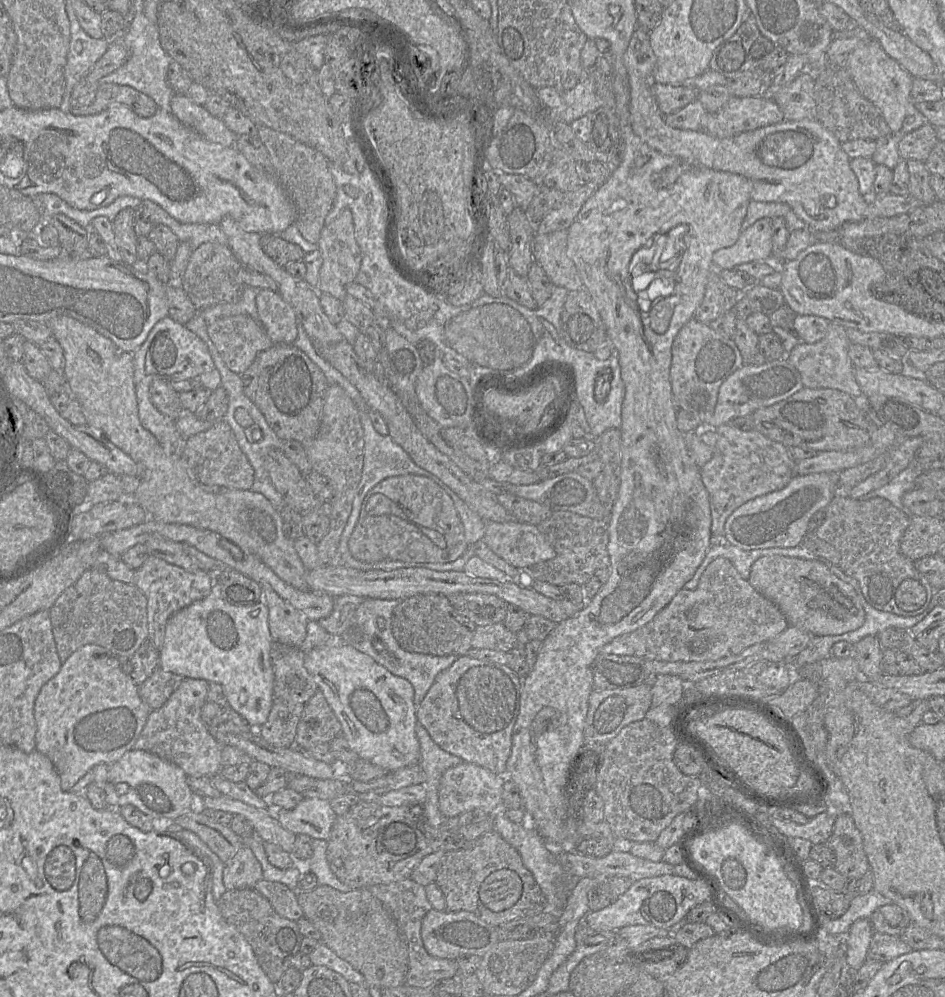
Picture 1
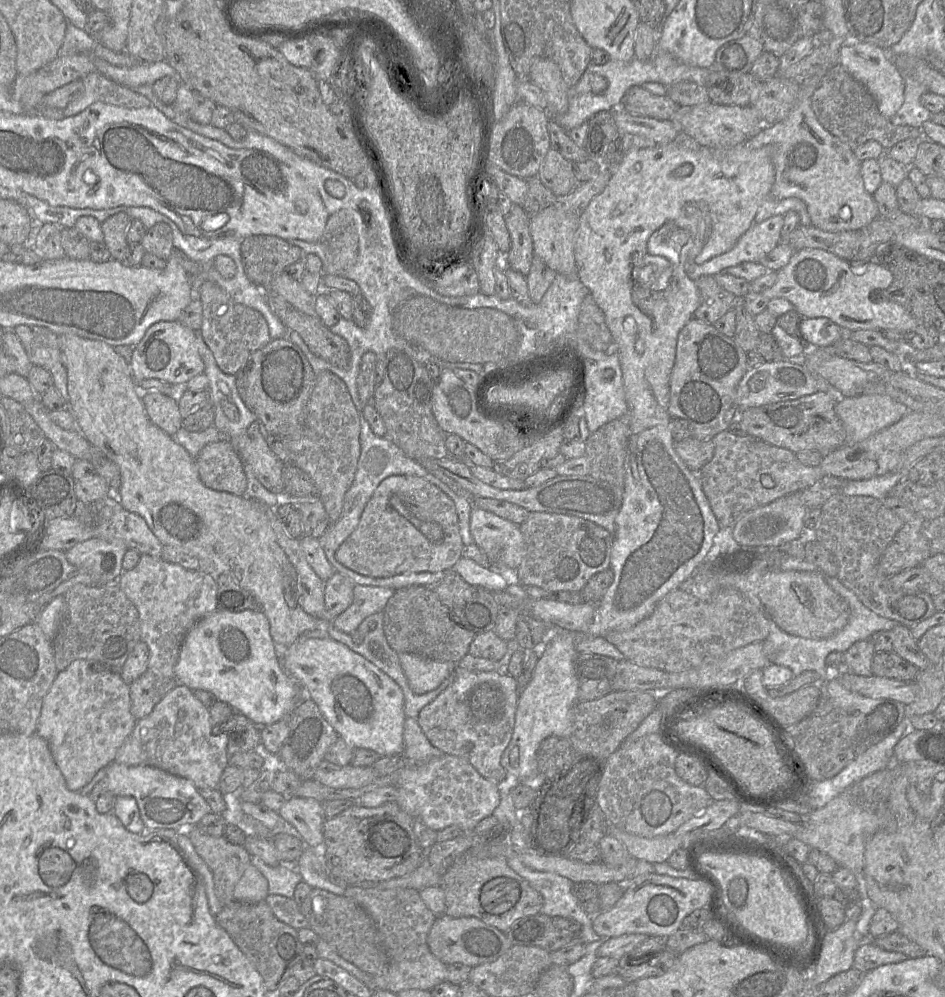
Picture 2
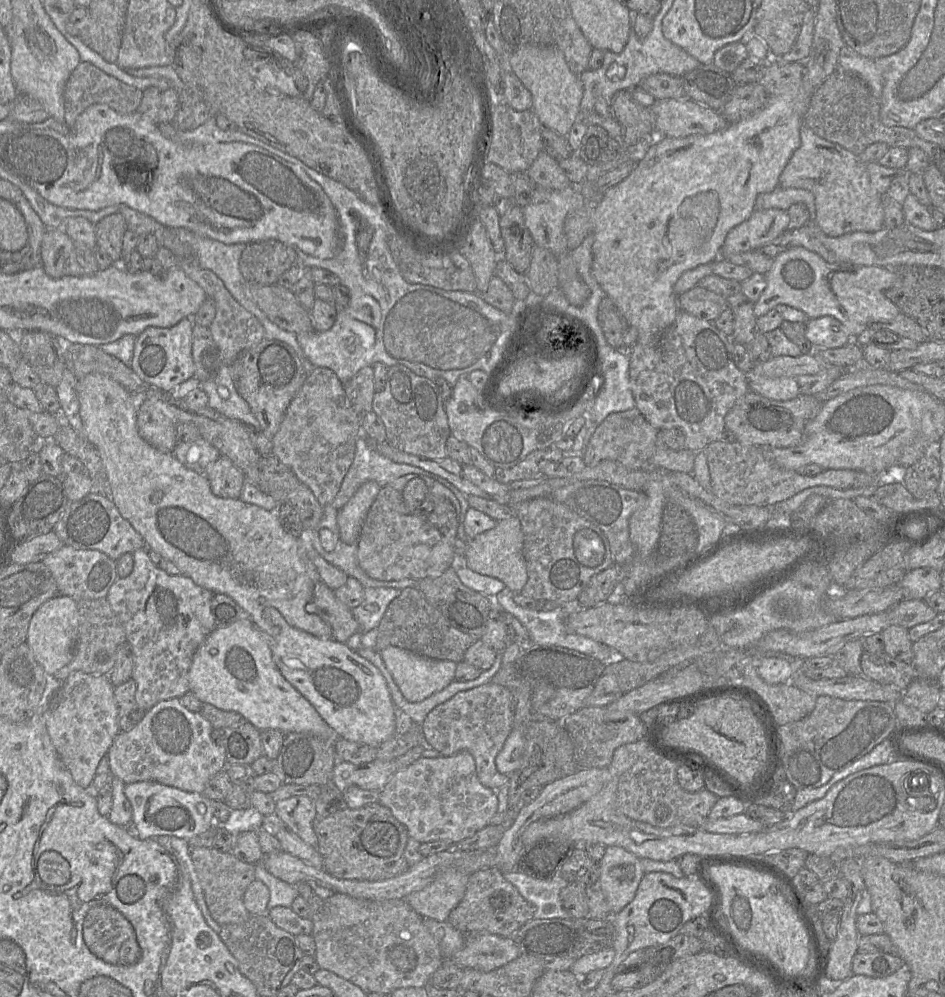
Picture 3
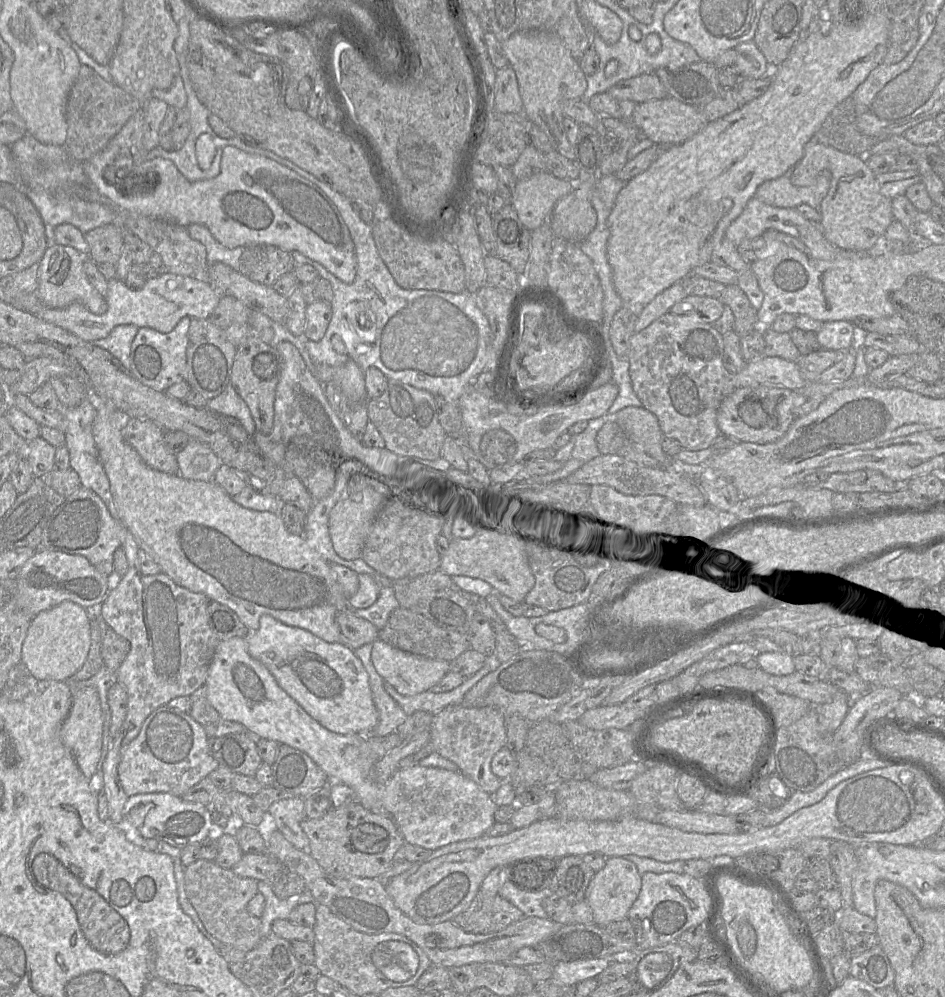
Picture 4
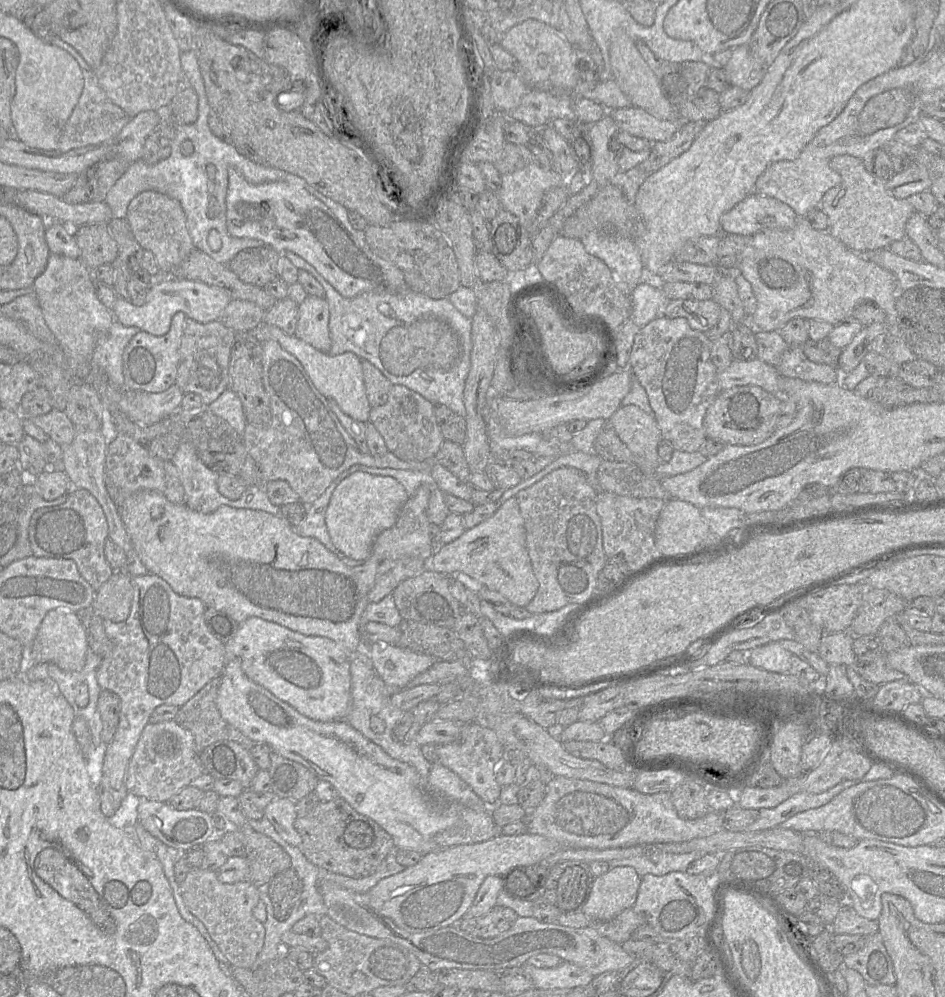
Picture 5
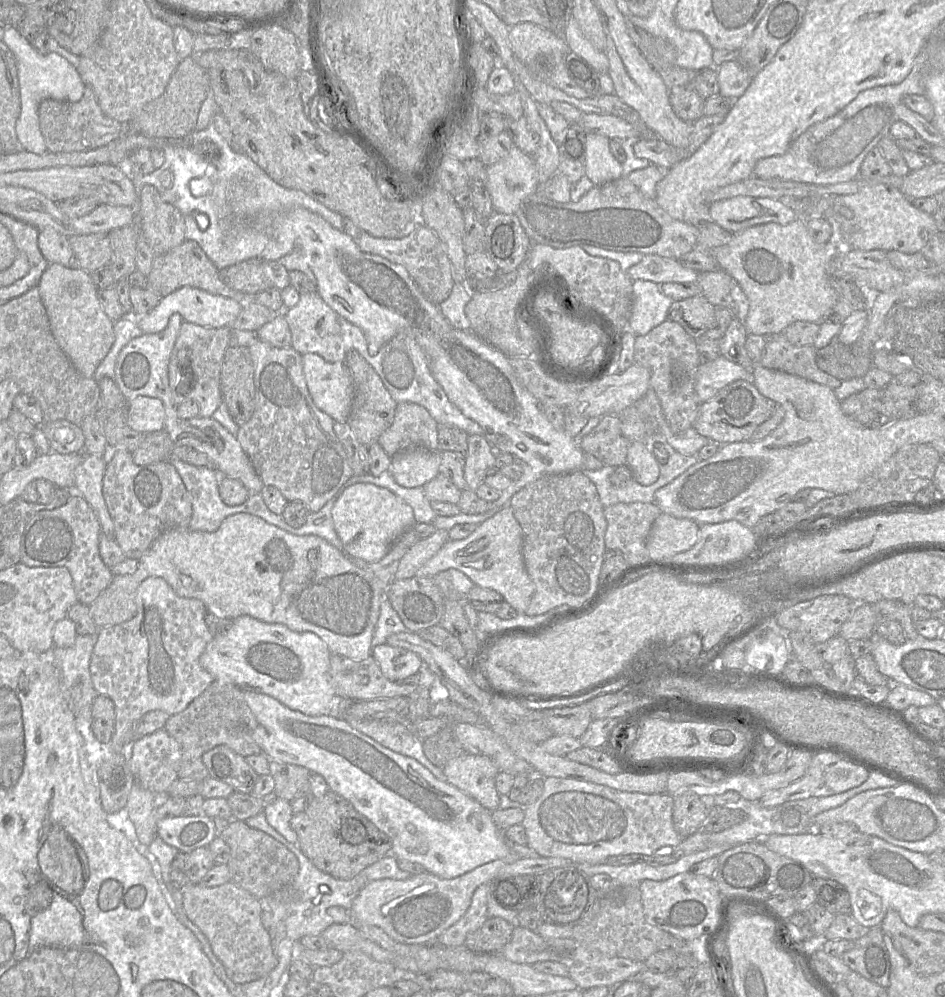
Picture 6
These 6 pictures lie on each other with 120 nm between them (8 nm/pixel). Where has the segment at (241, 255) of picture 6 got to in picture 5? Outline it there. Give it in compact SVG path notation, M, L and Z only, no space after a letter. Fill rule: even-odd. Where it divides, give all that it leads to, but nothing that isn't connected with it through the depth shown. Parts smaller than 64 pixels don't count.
M191 49L189 51L184 51L181 52L180 55L180 62L181 62L181 66L182 66L182 70L184 73L184 76L188 79L188 81L190 82L192 88L195 90L196 94L191 90L191 89L187 89L179 94L176 94L175 97L172 99L172 102L169 104L169 106L167 107L167 109L162 112L163 113L163 122L161 123L161 133L163 136L167 136L168 138L170 138L171 141L171 147L172 147L172 152L171 155L164 159L164 160L160 160L159 162L157 162L156 164L147 164L146 162L144 162L143 160L138 160L132 164L130 164L126 171L122 174L122 176L118 179L118 181L116 182L116 184L112 187L112 189L107 193L104 201L105 203L110 207L111 211L112 211L112 217L115 219L125 219L126 218L126 214L127 214L127 209L128 206L130 204L130 202L140 193L142 193L143 191L147 191L147 190L153 190L153 191L157 191L161 194L167 195L168 197L177 200L186 215L186 225L187 225L187 229L188 232L190 234L190 237L193 241L193 244L195 246L196 249L201 250L202 252L204 252L205 254L207 254L208 256L210 256L212 259L214 259L216 262L221 263L223 265L227 265L229 264L234 257L241 251L245 250L245 249L249 249L249 248L255 248L255 247L262 247L265 244L262 241L256 240L256 239L250 239L250 238L236 238L233 237L229 234L228 230L227 230L227 225L226 225L226 196L227 196L227 190L228 190L228 169L230 167L234 167L236 168L241 174L242 176L245 178L245 180L251 184L263 184L263 183L267 183L267 182L285 182L287 184L290 184L296 188L303 188L306 191L309 192L309 186L314 189L316 191L316 189L314 187L312 187L311 185L309 185L303 178L285 172L283 170L277 169L277 168L273 168L273 167L269 167L269 166L265 166L265 165L261 165L261 164L257 164L253 161L251 161L250 159L246 158L245 156L243 156L242 154L240 154L236 148L230 146L230 144L225 143L224 141L222 141L221 139L219 139L218 137L216 137L210 130L209 128L209 124L208 124L208 119L210 114L212 113L212 110L209 106L208 100L207 100L207 96L206 96L206 92L205 92L205 87L204 87L204 82L203 82L203 78L200 72L200 68L199 68L199 63L198 63L198 58L197 58L197 53L195 49ZM184 141L190 141L193 145L193 153L189 156L185 156L182 154L181 152L181 146L183 144ZM210 204L216 204L216 217L215 218L209 218L208 217L208 210L209 210L209 205Z

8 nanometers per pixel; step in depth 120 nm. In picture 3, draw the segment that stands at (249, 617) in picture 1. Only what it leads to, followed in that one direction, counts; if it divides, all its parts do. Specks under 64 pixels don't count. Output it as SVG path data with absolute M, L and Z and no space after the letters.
M251 619L215 629L193 656L190 691L203 703L239 713L259 731L305 732L335 744L339 739L337 732L281 674L273 660L272 640L255 627Z

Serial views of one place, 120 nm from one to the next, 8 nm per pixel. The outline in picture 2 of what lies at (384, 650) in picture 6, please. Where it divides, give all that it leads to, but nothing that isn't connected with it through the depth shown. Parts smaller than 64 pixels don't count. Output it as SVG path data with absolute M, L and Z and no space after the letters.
M398 653L398 658L411 689L419 695L436 689L457 665L412 653Z

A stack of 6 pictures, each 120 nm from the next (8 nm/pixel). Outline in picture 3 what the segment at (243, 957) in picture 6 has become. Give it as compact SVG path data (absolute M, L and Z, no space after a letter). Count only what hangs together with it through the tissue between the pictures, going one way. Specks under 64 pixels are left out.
M213 847L193 848L191 859L212 918L219 925L246 922L250 913L244 906L243 896L250 883L256 879L254 864L243 862L232 853L221 852Z

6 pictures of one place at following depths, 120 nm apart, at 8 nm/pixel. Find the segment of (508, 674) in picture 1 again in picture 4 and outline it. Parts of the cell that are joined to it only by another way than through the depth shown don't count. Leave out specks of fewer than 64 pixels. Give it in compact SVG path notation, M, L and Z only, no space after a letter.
M451 705L433 714L429 742L434 752L452 761L462 774L493 796L503 780L493 774L491 761L493 756L506 746L506 719L505 715L495 707Z

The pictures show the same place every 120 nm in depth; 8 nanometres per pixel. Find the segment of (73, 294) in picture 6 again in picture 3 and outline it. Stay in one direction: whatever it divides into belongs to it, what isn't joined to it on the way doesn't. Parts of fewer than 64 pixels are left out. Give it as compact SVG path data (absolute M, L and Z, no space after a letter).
M47 229L44 233L41 266L48 276L56 279L84 275L76 259L74 242L62 229Z

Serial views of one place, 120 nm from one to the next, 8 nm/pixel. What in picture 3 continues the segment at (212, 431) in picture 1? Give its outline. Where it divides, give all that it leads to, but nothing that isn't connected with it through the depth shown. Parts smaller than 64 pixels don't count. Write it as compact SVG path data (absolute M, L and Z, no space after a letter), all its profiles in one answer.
M220 456L205 471L212 493L221 498L238 499L244 485L244 474L228 458Z

